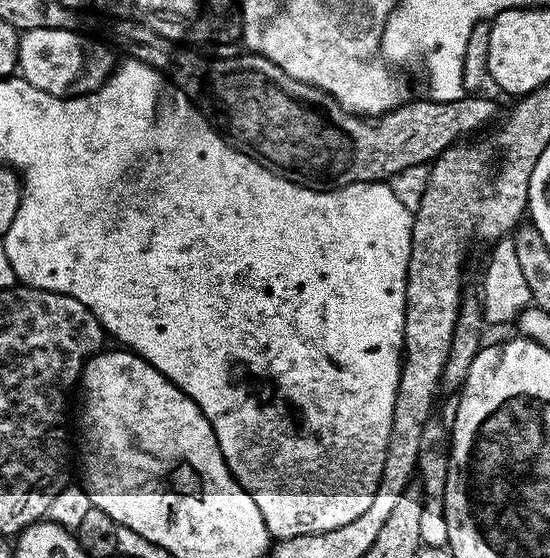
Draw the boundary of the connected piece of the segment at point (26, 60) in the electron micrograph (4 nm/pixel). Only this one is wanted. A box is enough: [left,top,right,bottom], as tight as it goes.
[19,28,114,96]

